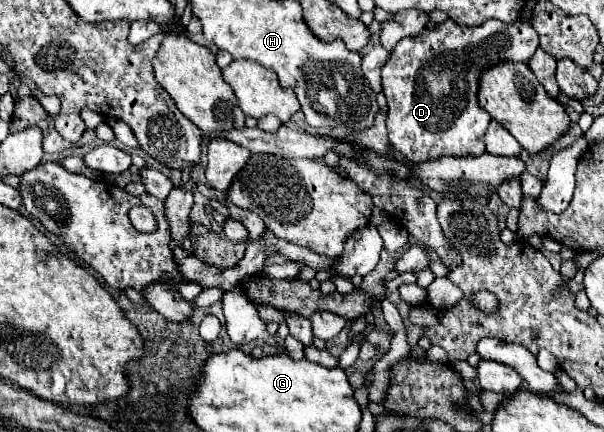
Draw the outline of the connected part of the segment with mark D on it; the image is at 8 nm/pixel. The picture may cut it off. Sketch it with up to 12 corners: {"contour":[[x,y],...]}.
{"contour":[[446,20],[382,68],[392,148],[482,154],[480,76],[528,64],[528,20]]}

